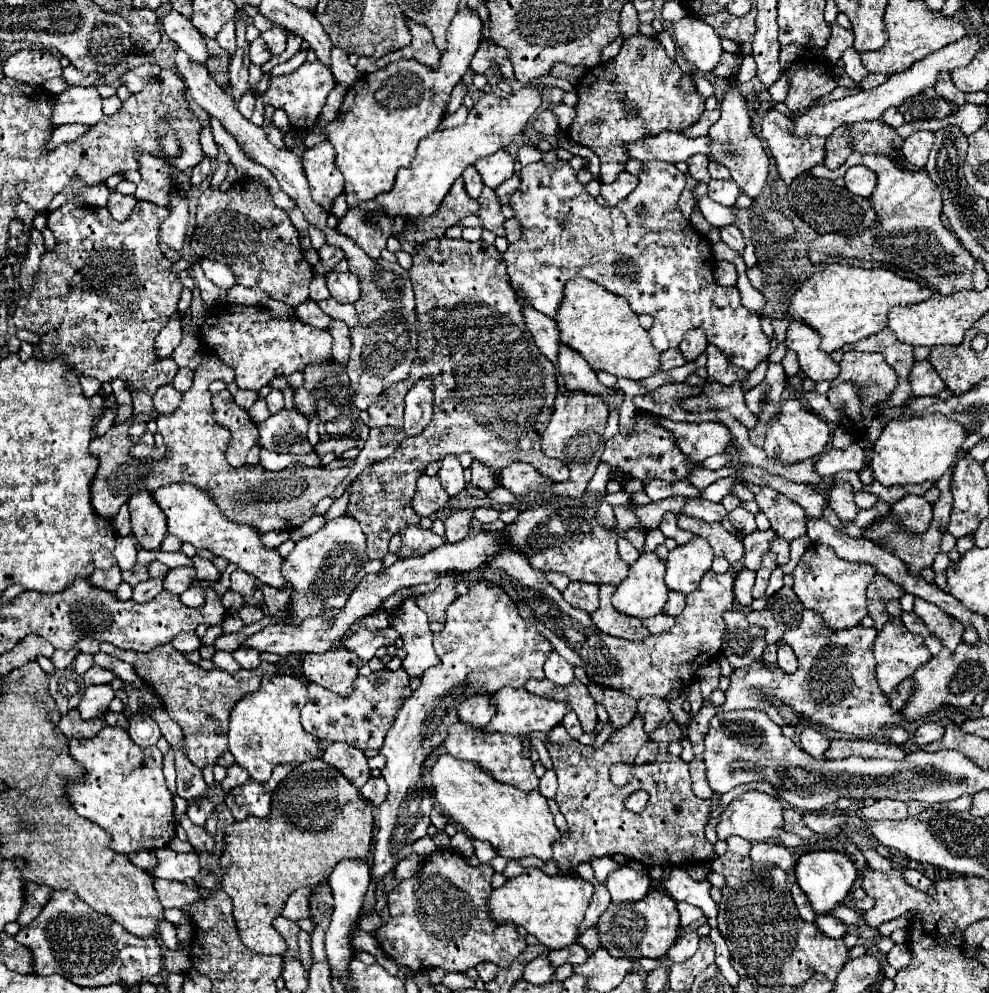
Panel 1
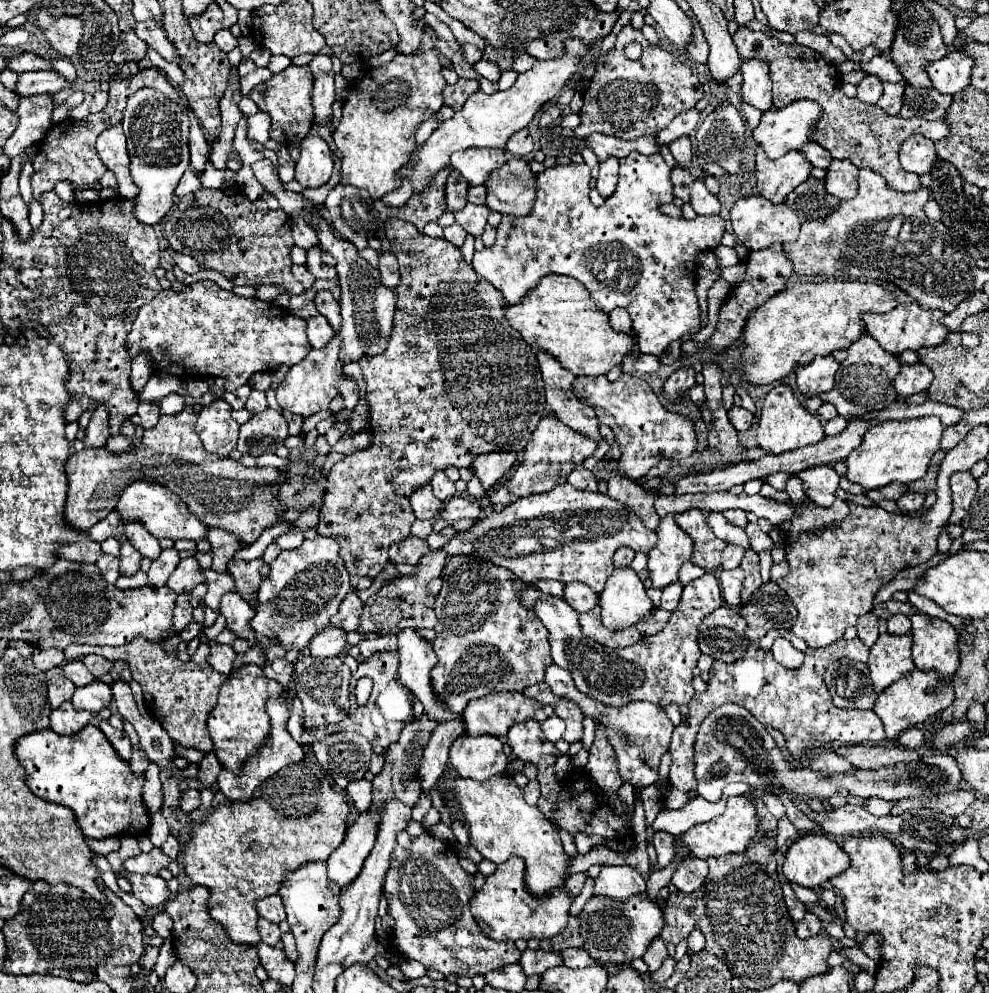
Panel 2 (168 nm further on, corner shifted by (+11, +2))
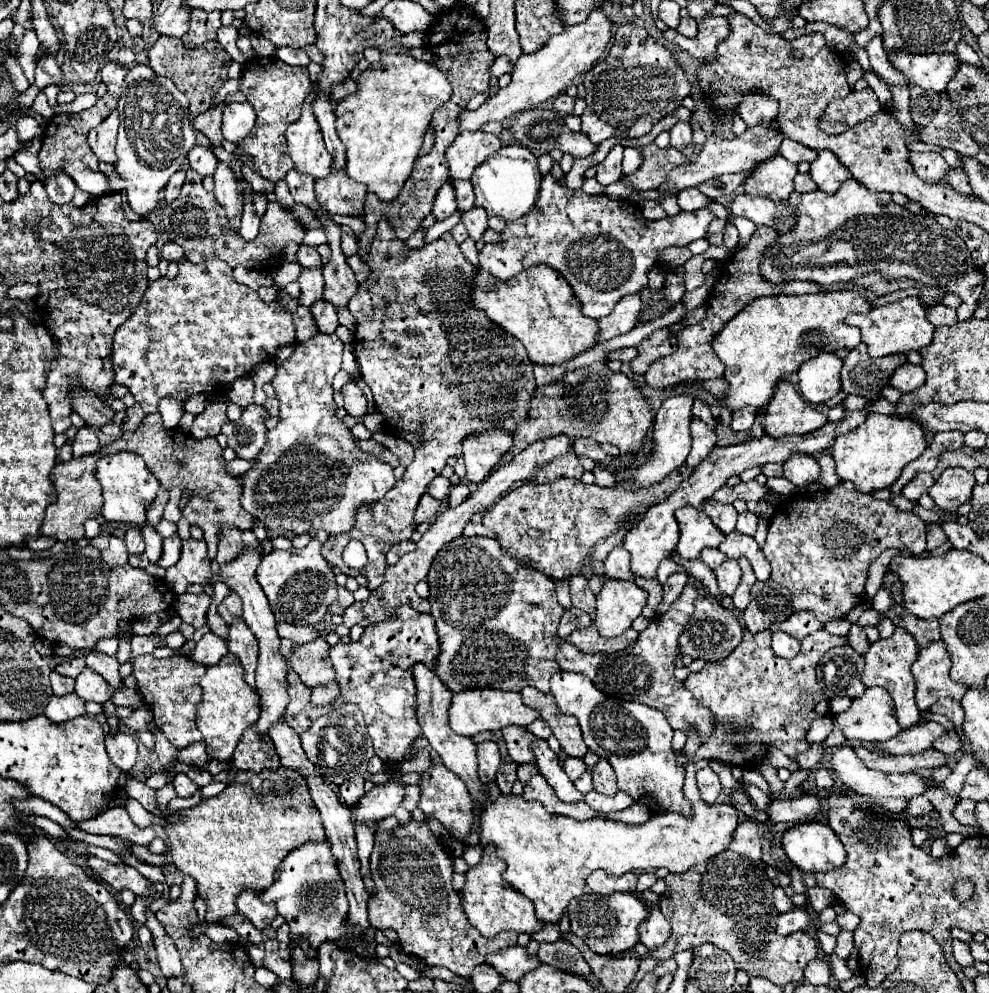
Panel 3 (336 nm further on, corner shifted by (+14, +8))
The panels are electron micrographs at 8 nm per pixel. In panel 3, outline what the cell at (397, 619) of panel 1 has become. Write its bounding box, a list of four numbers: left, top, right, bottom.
[412,662,486,802]

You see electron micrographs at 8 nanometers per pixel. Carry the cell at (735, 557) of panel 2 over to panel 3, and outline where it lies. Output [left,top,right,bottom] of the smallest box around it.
[700,548,726,570]

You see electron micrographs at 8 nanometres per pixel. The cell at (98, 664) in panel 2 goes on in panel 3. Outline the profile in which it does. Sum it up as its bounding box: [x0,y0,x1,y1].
[86,650,124,690]

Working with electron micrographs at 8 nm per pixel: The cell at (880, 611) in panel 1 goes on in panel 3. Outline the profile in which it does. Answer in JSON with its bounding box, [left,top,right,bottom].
[848,622,870,654]

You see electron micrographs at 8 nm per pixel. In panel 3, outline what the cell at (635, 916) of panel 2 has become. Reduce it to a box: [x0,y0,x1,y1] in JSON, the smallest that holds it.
[568,892,650,956]

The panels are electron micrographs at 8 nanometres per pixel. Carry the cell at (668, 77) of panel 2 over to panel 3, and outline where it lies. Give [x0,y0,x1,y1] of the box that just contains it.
[582,24,692,144]

